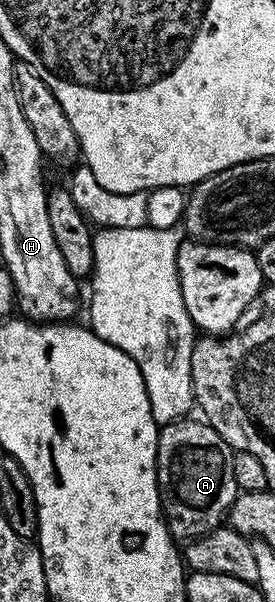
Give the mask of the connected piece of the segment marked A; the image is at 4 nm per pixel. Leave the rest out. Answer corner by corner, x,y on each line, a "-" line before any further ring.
185,417
165,423
156,437
156,480
160,486
160,505
173,540
191,541
200,539
225,522
238,494
234,481
233,449
228,442
203,418

